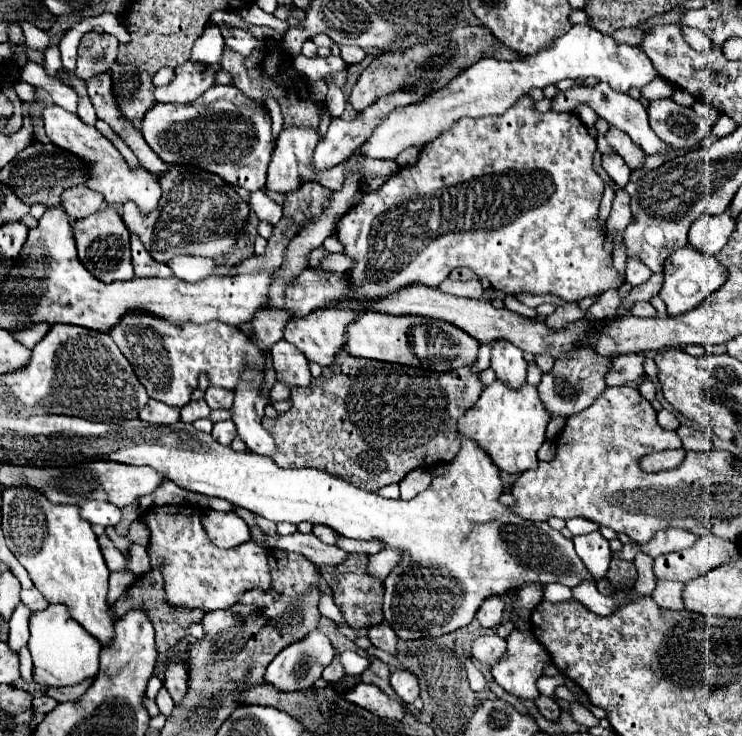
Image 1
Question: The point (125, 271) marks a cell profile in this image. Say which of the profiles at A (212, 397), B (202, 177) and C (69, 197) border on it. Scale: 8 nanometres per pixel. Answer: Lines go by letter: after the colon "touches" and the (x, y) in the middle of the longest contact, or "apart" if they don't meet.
A: apart
B: touches (124, 224)
C: touches (89, 214)

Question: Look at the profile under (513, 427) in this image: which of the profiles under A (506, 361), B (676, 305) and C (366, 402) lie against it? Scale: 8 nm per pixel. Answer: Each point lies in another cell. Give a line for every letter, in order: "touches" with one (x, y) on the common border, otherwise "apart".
A: touches (510, 386)
B: apart
C: touches (467, 410)

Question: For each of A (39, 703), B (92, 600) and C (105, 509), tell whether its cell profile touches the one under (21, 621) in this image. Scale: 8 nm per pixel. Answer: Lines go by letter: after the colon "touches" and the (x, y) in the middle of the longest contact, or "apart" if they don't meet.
A: apart
B: apart
C: apart

